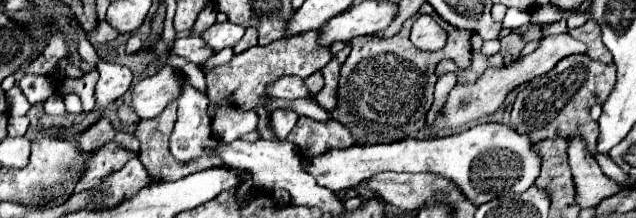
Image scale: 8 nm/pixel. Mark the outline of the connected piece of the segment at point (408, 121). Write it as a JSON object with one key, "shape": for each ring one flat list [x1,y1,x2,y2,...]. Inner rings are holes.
{"shape":[[416,16,408,18,402,30,392,38,378,38,374,34,352,38,352,52,340,68,338,104,336,110,330,110,330,116,350,130,354,144,392,144,414,136,424,128,426,114,432,106,434,84,438,80,434,74,436,64,440,60,452,60,460,70,466,70,472,62,470,30,442,22,442,28,448,32,448,44,438,52,424,52,410,42,414,20]]}

